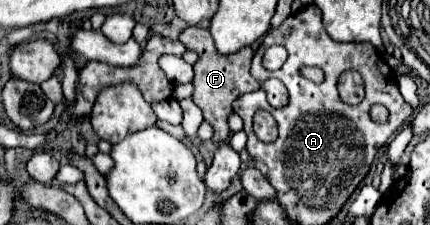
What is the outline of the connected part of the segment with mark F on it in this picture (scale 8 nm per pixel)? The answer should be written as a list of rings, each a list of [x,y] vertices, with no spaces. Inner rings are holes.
[[[187,27],[185,31],[179,33],[179,41],[189,49],[189,51],[195,51],[199,55],[197,63],[195,63],[195,79],[193,79],[193,101],[195,105],[203,111],[203,119],[213,127],[215,135],[213,135],[213,143],[221,143],[221,141],[227,141],[229,139],[229,127],[227,127],[227,117],[231,115],[231,105],[233,101],[247,93],[247,91],[255,91],[259,89],[261,85],[249,75],[249,65],[251,65],[251,59],[253,59],[253,49],[251,47],[245,47],[245,49],[239,49],[237,53],[233,55],[221,55],[217,53],[215,49],[215,43],[213,43],[213,37],[207,29],[201,29],[201,27]]]

